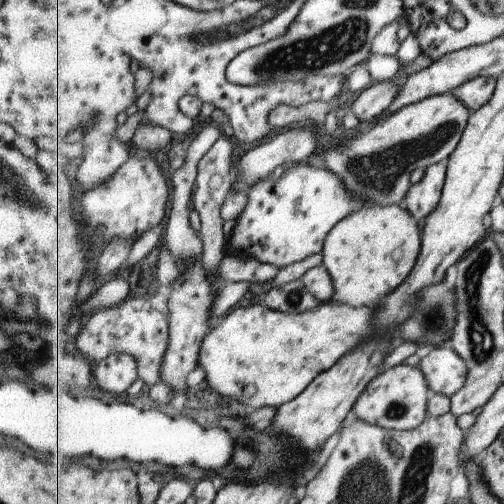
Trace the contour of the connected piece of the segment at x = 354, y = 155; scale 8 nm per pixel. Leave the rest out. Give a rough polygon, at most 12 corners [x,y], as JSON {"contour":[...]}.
{"contour":[[454,93],[407,106],[329,149],[356,196],[398,205],[471,113]]}

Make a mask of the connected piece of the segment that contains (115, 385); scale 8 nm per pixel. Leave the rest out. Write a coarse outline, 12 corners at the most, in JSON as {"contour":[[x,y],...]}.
{"contour":[[116,353],[96,362],[95,380],[123,394],[137,378],[131,354]]}

